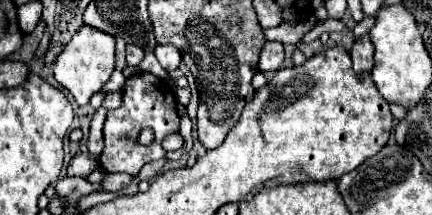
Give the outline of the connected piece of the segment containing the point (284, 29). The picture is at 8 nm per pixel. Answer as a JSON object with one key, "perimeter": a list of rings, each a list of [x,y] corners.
{"perimeter":[[[310,17],[308,21],[298,19],[298,27],[294,23],[282,23],[282,25],[274,27],[274,29],[264,29],[264,37],[268,41],[280,41],[284,45],[294,45],[304,37],[304,33],[308,29],[314,27],[314,23],[316,23],[316,17]]]}

